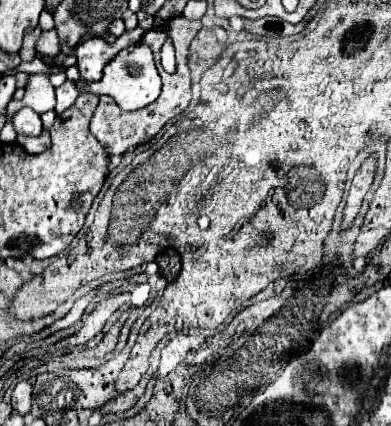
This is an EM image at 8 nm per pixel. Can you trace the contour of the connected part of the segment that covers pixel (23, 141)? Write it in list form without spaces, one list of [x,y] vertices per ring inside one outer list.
[[[43,129],[41,137],[27,137],[27,135],[19,135],[17,143],[27,151],[27,153],[45,153],[51,147],[51,139],[49,139],[49,131]]]

